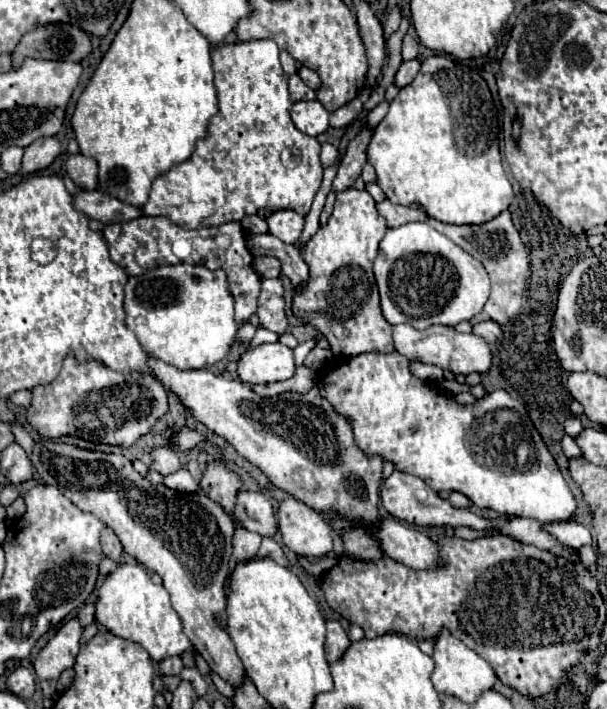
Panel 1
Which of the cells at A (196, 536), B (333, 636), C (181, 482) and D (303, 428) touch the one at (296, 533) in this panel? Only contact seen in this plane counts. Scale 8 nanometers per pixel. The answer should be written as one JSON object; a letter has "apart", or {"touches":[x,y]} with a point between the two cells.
{"A":"apart","B":"apart","C":"apart","D":{"touches":[306,504]}}

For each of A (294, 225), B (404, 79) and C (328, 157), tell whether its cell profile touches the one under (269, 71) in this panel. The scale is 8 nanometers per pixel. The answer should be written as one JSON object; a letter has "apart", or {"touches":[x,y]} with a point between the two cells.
{"A":{"touches":[291,209]},"B":"apart","C":{"touches":[319,157]}}

